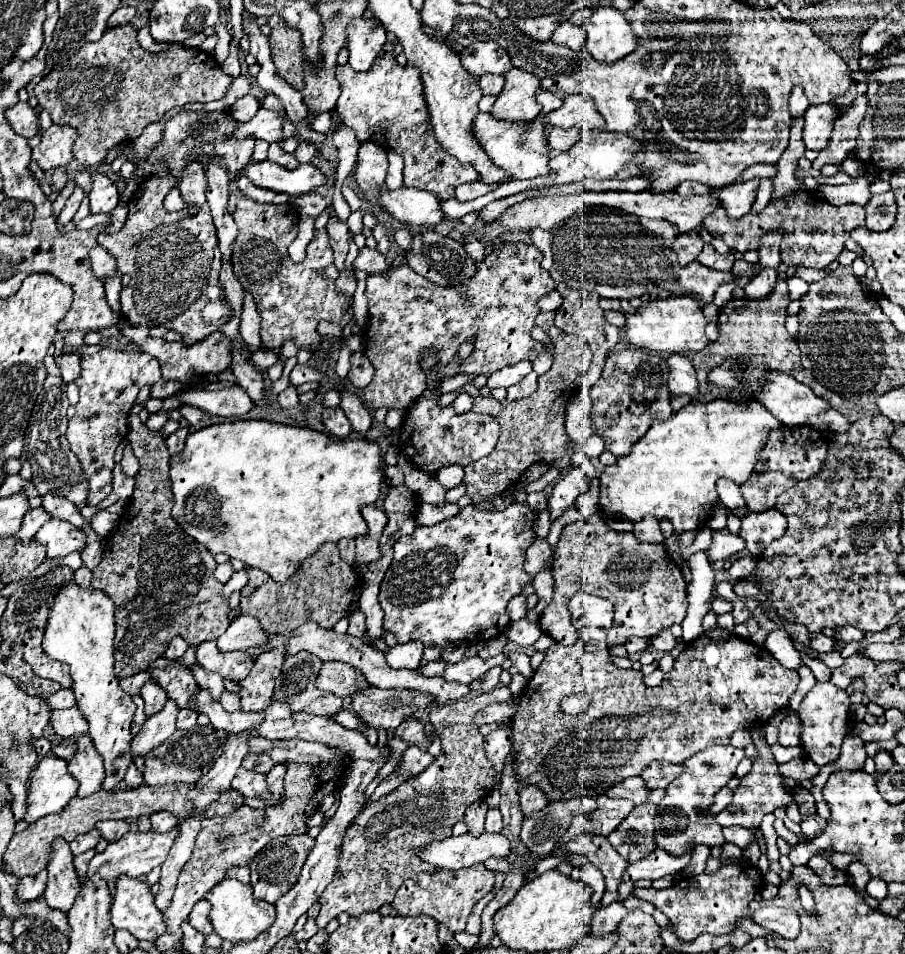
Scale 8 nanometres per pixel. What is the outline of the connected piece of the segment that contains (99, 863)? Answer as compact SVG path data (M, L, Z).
M176 829L166 831L166 833L126 833L124 837L120 837L118 841L108 843L108 847L102 853L96 853L92 857L92 861L88 863L88 871L86 877L80 879L80 885L84 885L90 877L94 877L98 873L100 879L104 879L106 883L116 881L120 875L132 875L132 877L140 877L144 873L150 873L154 867L162 865L166 855L168 855L168 847L172 847L172 837L176 837Z

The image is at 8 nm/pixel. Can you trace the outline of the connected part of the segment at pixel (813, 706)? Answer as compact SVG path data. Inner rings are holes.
M816 683L812 691L802 699L798 717L802 719L802 747L804 753L816 763L816 765L826 765L840 755L840 745L844 735L848 733L848 707L850 707L850 697L846 695L844 689L838 689L834 683Z

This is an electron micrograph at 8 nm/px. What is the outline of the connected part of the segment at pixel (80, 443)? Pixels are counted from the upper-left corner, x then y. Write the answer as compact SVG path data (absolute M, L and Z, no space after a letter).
M104 347L94 355L82 355L82 373L74 381L80 387L80 401L76 405L74 417L68 421L66 439L88 475L90 505L102 503L112 493L114 449L128 435L128 413L134 407L138 391L146 385L154 385L158 379L160 365L148 353L116 351Z

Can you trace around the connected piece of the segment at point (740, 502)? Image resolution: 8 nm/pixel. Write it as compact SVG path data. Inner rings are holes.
M718 479L716 489L718 489L718 495L720 495L720 501L722 501L730 511L734 511L734 509L746 509L744 497L740 495L740 487L738 487L734 481Z

